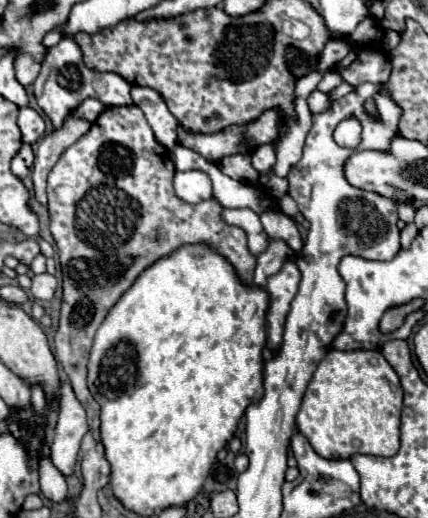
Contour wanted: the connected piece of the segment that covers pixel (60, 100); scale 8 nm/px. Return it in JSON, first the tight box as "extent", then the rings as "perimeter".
{"extent":[34,35,132,129],"perimeter":[[[68,35],[62,37],[62,41],[56,47],[48,49],[48,53],[42,61],[40,75],[34,81],[34,95],[36,95],[36,101],[38,101],[40,109],[50,117],[54,129],[60,129],[64,125],[64,119],[72,111],[72,107],[76,107],[86,97],[100,99],[106,107],[132,105],[130,85],[126,83],[126,79],[122,79],[116,73],[96,73],[96,71],[88,69],[82,61],[80,47]]]}

